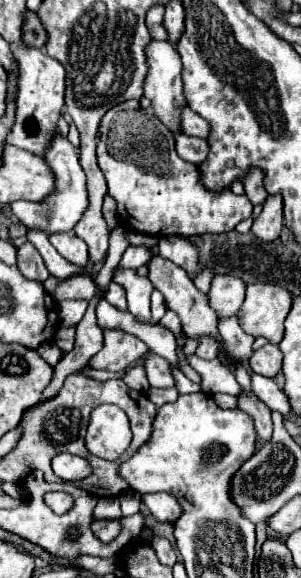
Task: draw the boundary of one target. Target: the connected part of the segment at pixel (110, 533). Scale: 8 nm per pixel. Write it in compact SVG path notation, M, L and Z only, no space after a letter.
M109 519L93 521L91 531L93 531L95 537L99 537L103 543L111 543L113 539L117 539L119 533L121 533L121 523L119 521L109 521Z

